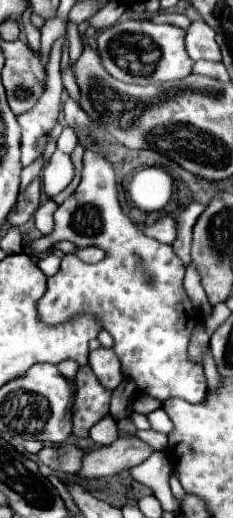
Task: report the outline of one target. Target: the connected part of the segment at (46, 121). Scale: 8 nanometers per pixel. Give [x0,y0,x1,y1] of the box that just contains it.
[17,38,65,166]

